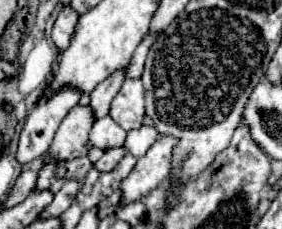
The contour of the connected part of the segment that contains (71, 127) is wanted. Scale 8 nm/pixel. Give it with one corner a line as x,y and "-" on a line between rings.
81,104
73,106
53,138
49,156
61,158
61,160
87,156
87,152
93,148
89,144
89,132
91,132
95,120
97,118
95,118
95,112
91,106
81,106

